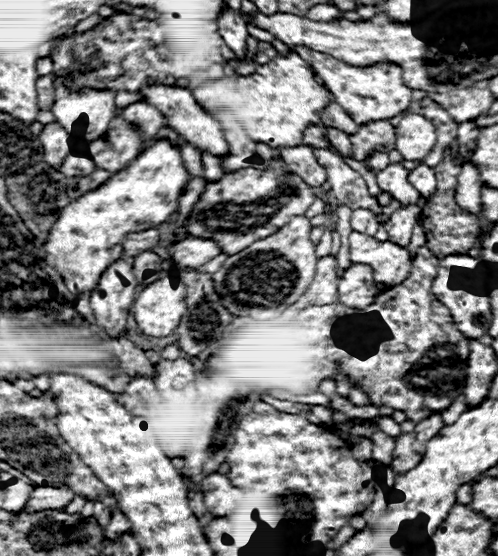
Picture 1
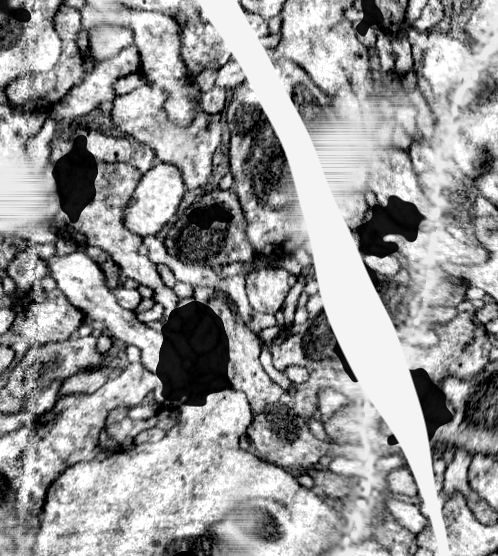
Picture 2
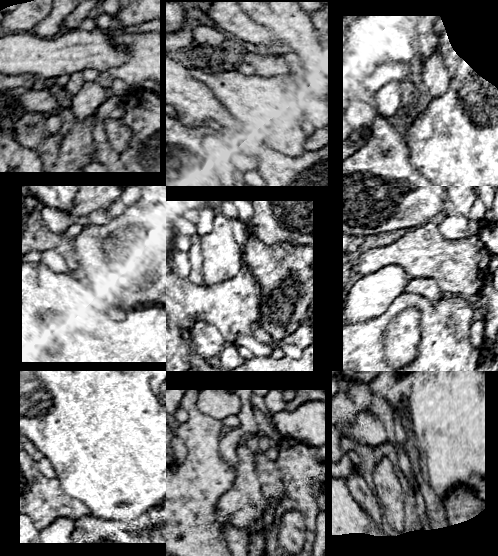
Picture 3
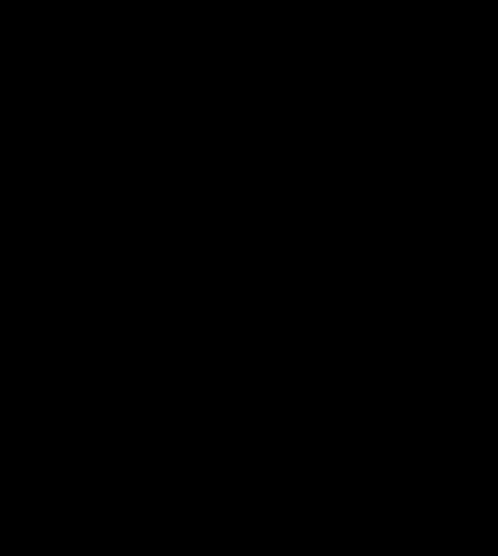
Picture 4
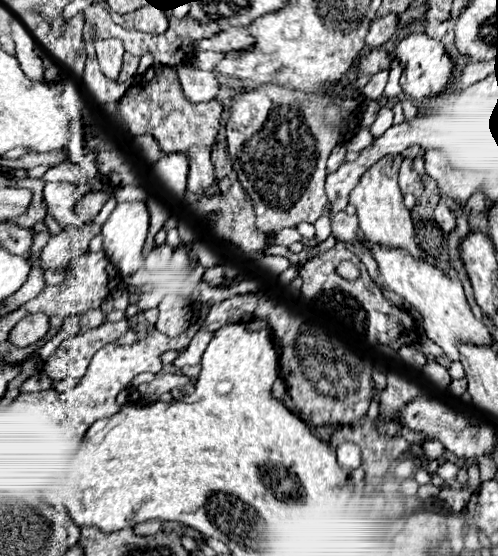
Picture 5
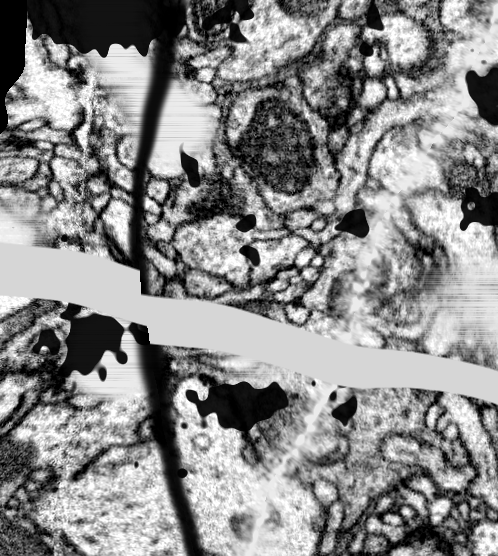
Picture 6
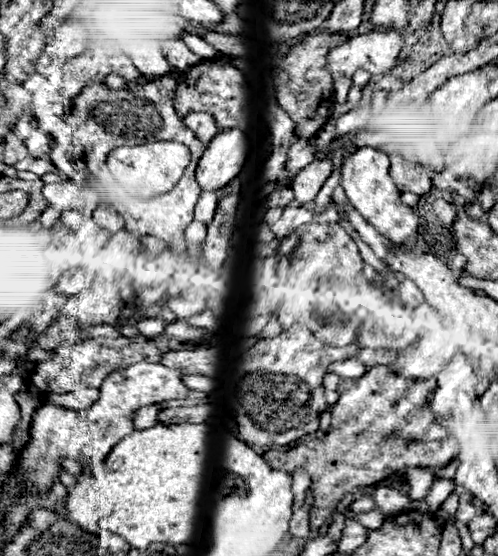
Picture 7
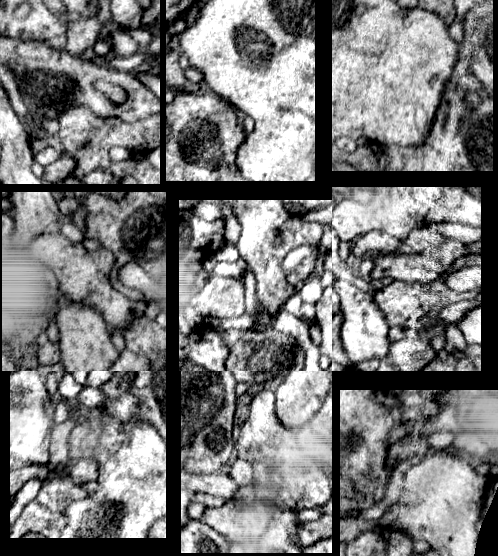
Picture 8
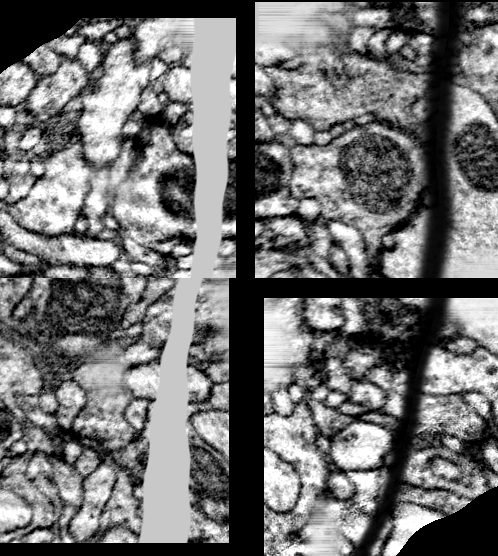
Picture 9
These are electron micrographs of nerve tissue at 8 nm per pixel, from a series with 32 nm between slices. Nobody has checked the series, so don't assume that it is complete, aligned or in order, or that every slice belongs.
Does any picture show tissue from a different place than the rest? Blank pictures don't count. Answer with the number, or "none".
1

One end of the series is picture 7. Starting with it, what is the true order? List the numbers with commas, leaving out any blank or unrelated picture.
7, 9, 6, 5, 3, 8, 2

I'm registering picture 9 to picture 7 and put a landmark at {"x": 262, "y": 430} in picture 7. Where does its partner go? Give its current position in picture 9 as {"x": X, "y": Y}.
{"x": 412, "y": 164}

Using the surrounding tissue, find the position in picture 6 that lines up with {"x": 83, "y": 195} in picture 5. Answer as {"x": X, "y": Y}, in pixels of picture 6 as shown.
{"x": 85, "y": 178}

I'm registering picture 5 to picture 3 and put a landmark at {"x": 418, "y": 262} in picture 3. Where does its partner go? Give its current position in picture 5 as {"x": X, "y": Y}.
{"x": 174, "y": 139}

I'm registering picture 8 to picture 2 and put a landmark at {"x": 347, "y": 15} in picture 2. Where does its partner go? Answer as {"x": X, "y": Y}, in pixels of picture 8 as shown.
{"x": 103, "y": 487}

